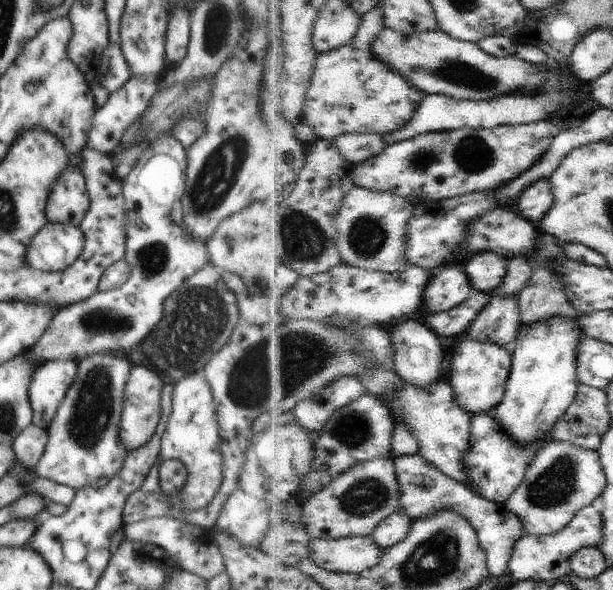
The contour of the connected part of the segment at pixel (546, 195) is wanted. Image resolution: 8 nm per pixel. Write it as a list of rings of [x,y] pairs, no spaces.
[[[541,179],[529,187],[514,206],[524,217],[539,224],[556,203],[556,192],[551,179]]]

